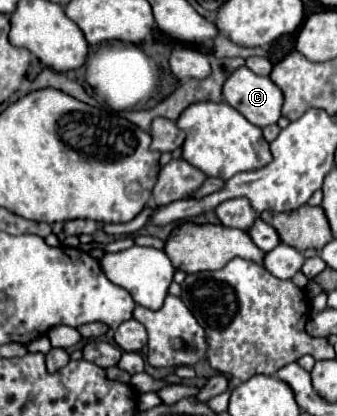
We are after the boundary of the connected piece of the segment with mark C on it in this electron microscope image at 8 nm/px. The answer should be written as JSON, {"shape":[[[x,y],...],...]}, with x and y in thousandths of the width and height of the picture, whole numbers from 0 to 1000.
{"shape":[[[712,161],[665,200],[665,243],[677,252],[688,252],[694,262],[706,262],[742,296],[754,296],[766,305],[789,305],[831,286],[831,276],[837,276],[831,262],[837,262],[843,233],[837,233],[831,209],[801,185],[772,185],[772,180],[748,175],[736,161]]]}

